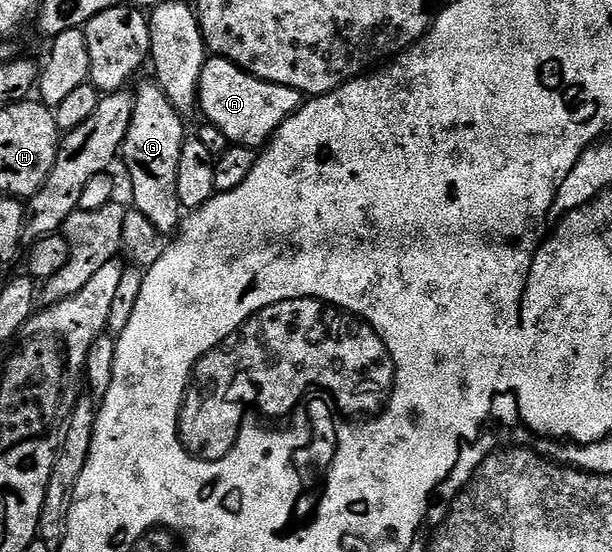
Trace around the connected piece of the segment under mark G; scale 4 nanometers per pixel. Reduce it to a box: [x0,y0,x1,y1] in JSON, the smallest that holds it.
[122,81,186,237]

